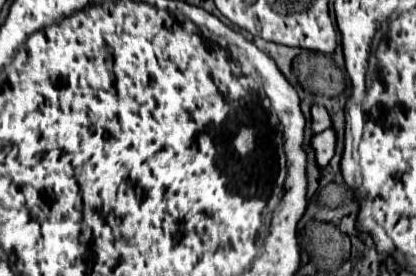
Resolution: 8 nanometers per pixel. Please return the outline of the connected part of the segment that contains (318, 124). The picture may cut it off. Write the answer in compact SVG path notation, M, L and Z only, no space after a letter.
M312 106L312 130L318 134L318 132L324 132L332 126L332 120L330 120L330 114L324 106Z

